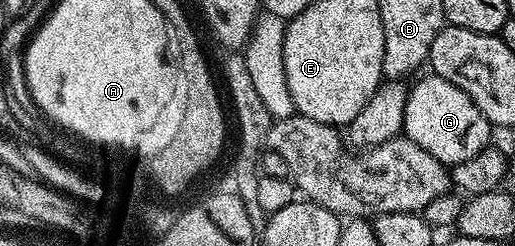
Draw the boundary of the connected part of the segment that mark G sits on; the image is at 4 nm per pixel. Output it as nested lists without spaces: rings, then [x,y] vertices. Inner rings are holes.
[[[433,73],[426,76],[410,87],[408,105],[404,109],[404,125],[402,126],[405,138],[416,141],[432,157],[436,157],[441,163],[453,165],[460,161],[468,161],[468,157],[476,157],[491,142],[490,131],[492,125],[476,109],[474,102],[452,81],[444,81],[444,77]]]

